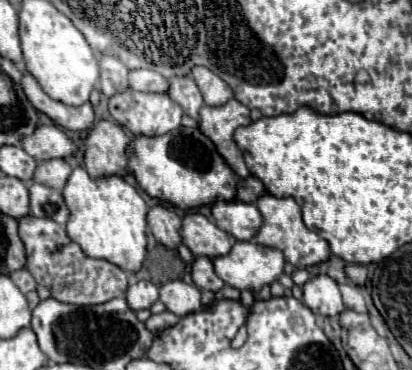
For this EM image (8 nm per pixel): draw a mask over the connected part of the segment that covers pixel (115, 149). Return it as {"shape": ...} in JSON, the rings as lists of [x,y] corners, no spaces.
{"shape":[[[98,120],[84,140],[84,166],[92,178],[100,176],[124,176],[128,160],[126,148],[130,136],[124,128],[110,120]]]}

